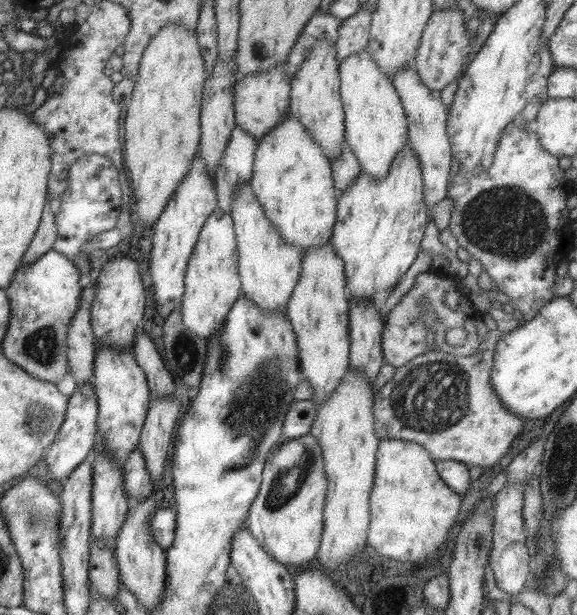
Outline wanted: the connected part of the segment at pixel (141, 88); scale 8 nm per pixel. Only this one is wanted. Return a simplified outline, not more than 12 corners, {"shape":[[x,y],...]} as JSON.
{"shape":[[164,25],[125,106],[125,161],[154,227],[201,141],[196,31]]}

